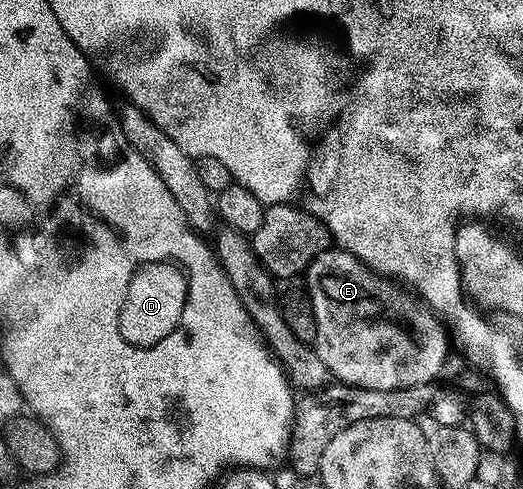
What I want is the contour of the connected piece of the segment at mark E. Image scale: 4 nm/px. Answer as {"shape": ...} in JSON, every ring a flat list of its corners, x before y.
{"shape":[[340,249,322,251,309,262,304,279,309,286,307,298,315,317,315,350,338,384,384,391,403,389,407,385,432,384,433,378,444,369,445,358,451,352,446,324,416,298,384,287,381,284,384,282,351,253]]}

